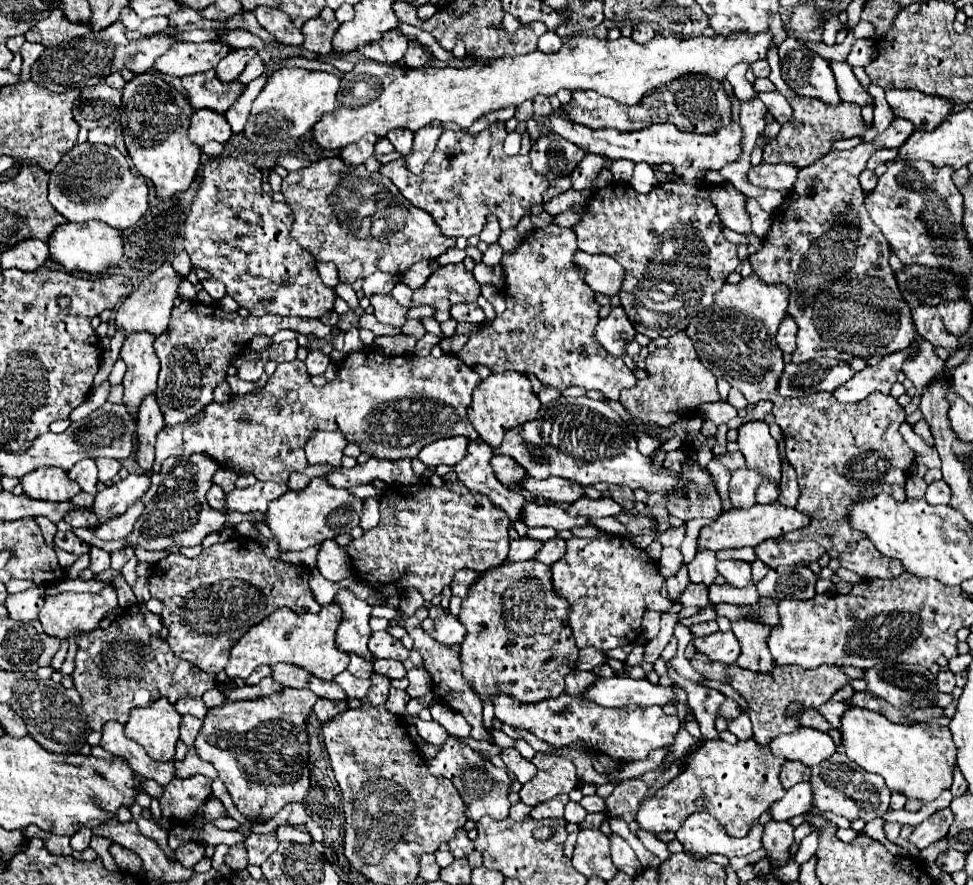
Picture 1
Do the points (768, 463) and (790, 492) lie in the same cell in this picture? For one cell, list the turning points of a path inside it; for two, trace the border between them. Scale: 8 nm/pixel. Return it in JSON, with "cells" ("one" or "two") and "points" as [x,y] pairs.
{"cells":"two","points":[[778,501],[778,497],[780,496],[779,484],[782,476],[782,463]]}

